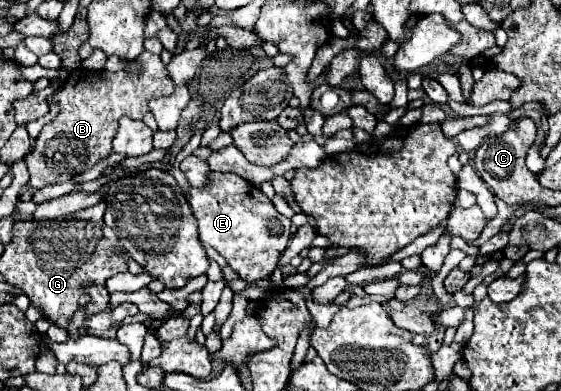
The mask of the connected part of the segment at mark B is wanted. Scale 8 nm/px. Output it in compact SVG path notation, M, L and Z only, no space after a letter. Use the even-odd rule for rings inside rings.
M145 51L143 59L133 59L137 71L89 71L75 69L69 79L49 97L51 103L59 107L59 115L41 129L35 139L35 147L25 155L29 169L29 185L33 189L43 189L45 185L73 181L75 175L91 169L99 161L107 159L111 153L111 139L117 131L117 121L123 115L143 119L149 111L149 101L165 95L173 95L175 83L167 73L165 63L159 55Z

